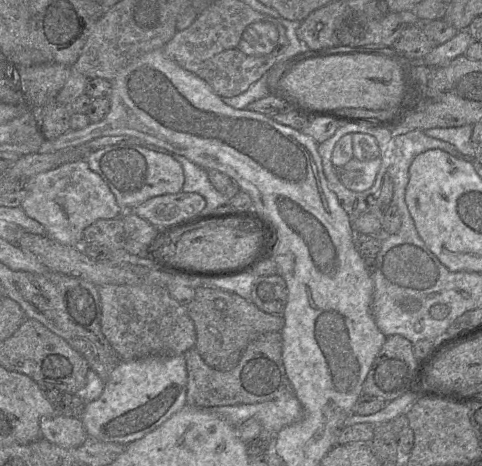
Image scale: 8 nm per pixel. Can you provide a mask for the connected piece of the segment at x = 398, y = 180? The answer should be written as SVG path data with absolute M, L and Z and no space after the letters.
M413 130L406 133L394 133L386 148L387 175L393 183L392 204L399 213L408 210L405 203L405 191L409 181L409 167L420 153L430 149L440 149L456 157L465 157L453 145Z

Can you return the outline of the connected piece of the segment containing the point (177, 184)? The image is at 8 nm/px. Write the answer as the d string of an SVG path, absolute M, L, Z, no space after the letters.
M138 145L102 147L91 152L86 163L109 186L124 211L130 211L156 196L181 192L185 180L181 164L171 156Z

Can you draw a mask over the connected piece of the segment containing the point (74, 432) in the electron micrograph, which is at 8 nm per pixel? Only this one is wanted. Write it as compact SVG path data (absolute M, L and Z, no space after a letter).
M54 415L40 421L41 437L61 447L77 447L88 438L80 418Z

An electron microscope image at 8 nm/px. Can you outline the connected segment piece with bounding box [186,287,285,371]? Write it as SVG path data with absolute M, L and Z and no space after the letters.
M217 288L195 289L192 301L186 305L196 330L194 349L211 367L223 371L234 368L248 344L266 332L281 332L285 320L282 315L269 314L250 300Z

